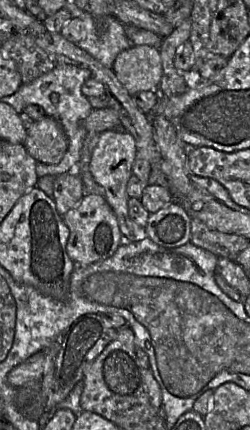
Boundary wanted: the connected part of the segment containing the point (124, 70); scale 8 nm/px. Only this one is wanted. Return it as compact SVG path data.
M133 45L120 52L112 68L130 95L142 91L158 90L162 78L162 60L159 49L149 45Z

